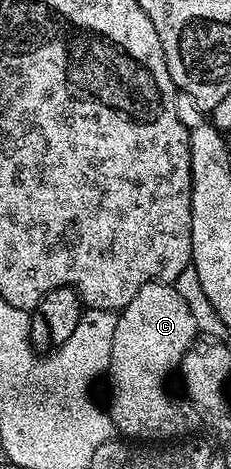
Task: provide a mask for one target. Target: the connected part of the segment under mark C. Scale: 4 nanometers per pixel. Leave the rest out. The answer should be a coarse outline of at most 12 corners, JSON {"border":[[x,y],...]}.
{"border":[[179,291],[117,313],[107,412],[122,438],[189,433],[169,376],[198,336]]}

